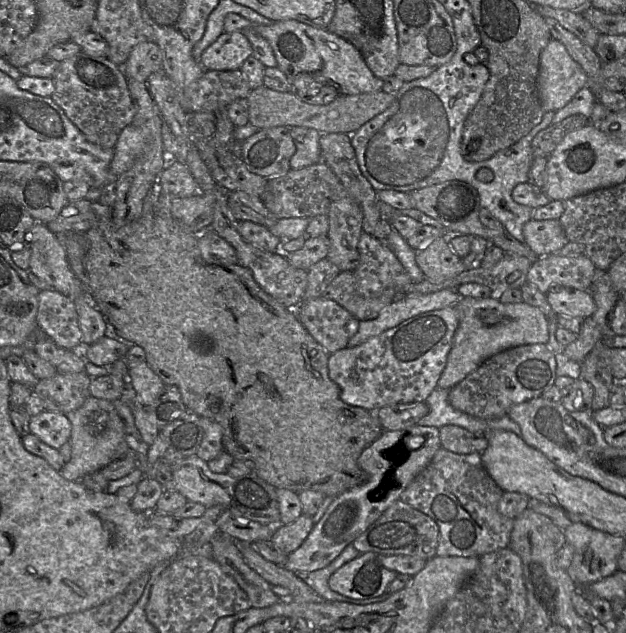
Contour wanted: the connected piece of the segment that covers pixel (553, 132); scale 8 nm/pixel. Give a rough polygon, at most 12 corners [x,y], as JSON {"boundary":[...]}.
{"boundary":[[571,115],[541,130],[532,141],[534,157],[547,157],[570,132],[589,124]]}

